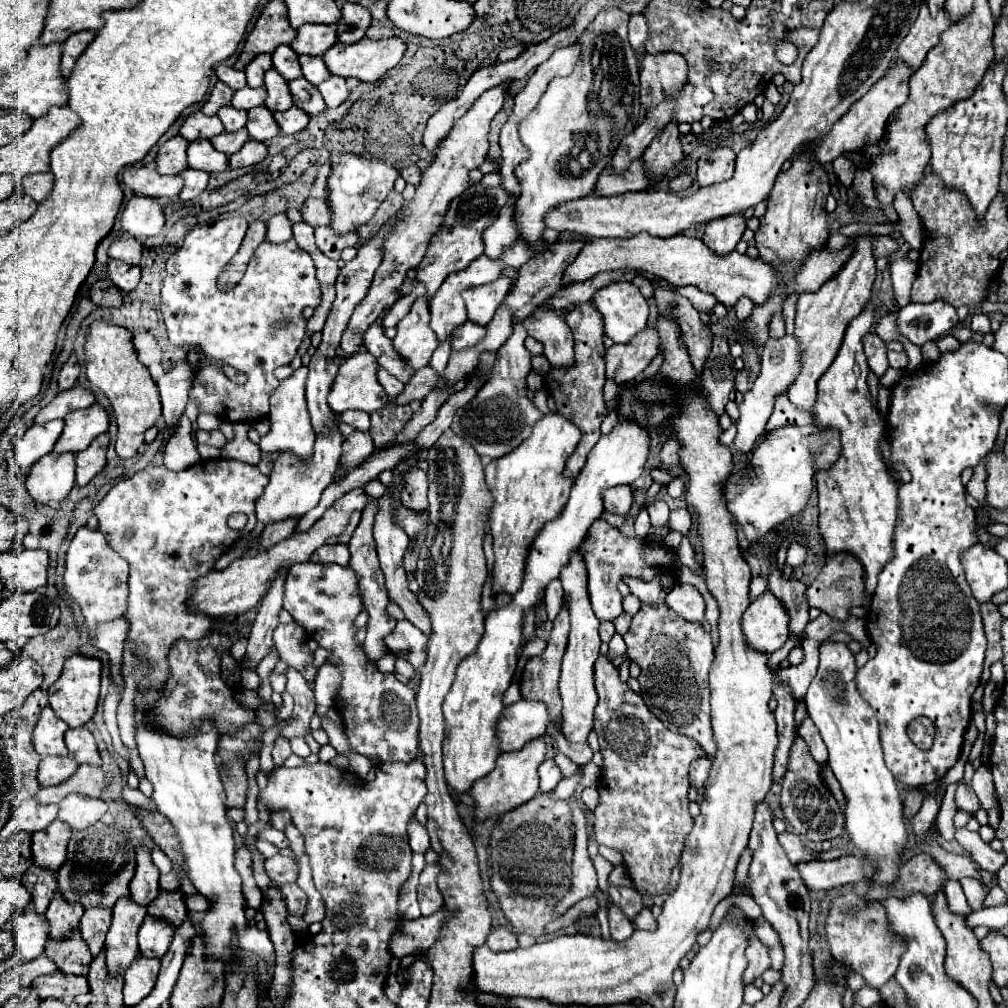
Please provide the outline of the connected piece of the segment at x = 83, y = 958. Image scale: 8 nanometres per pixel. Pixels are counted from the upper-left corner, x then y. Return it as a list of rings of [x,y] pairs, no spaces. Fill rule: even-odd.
[[[78,929],[68,941],[48,941],[44,955],[50,957],[62,973],[70,975],[88,975],[88,965],[92,961],[92,953],[88,953],[88,945],[84,945]]]

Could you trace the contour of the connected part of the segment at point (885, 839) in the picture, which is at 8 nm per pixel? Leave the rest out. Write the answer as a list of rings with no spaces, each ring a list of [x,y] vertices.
[[[844,643],[822,645],[818,673],[806,693],[806,709],[828,747],[828,765],[848,799],[846,829],[850,839],[878,867],[870,885],[890,885],[898,877],[900,851],[906,847],[910,831],[902,813],[898,785],[884,765],[878,721],[870,705],[860,697],[854,677],[856,663],[852,651]]]

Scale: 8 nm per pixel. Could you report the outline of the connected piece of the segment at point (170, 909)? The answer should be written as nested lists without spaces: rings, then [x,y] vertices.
[[[162,891],[158,895],[156,901],[152,901],[152,905],[148,905],[148,915],[152,917],[164,917],[168,919],[174,927],[178,927],[184,917],[188,915],[188,909],[184,905],[184,893],[178,891]]]

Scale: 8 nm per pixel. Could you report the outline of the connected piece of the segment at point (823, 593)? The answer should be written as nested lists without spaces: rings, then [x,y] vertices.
[[[838,553],[836,557],[826,557],[826,567],[808,585],[806,595],[810,607],[818,607],[830,617],[844,621],[852,607],[868,607],[868,603],[864,601],[864,567],[860,565],[860,561],[856,561],[856,557],[852,557],[852,553]]]

